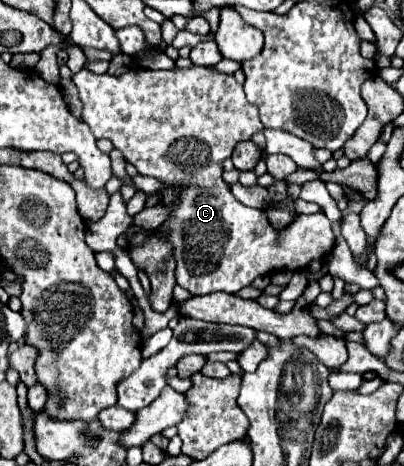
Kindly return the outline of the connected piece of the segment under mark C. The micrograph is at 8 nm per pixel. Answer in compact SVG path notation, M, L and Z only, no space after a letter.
M84 66L80 72L72 74L72 82L76 84L84 106L82 120L90 126L92 134L96 138L108 138L114 148L124 154L126 162L136 166L138 174L152 176L166 184L166 188L158 190L160 204L174 204L174 210L170 210L168 218L154 230L154 234L172 246L176 282L188 292L196 296L212 292L236 294L244 286L250 286L258 276L266 276L282 268L288 272L306 272L312 260L322 260L332 254L336 234L324 212L296 214L286 228L276 230L264 208L244 206L234 198L230 184L224 182L222 162L230 158L234 146L264 130L258 118L258 108L246 100L242 84L238 84L234 76L220 74L214 68L194 66L186 70L130 68L130 72L116 78L110 74L94 74Z

